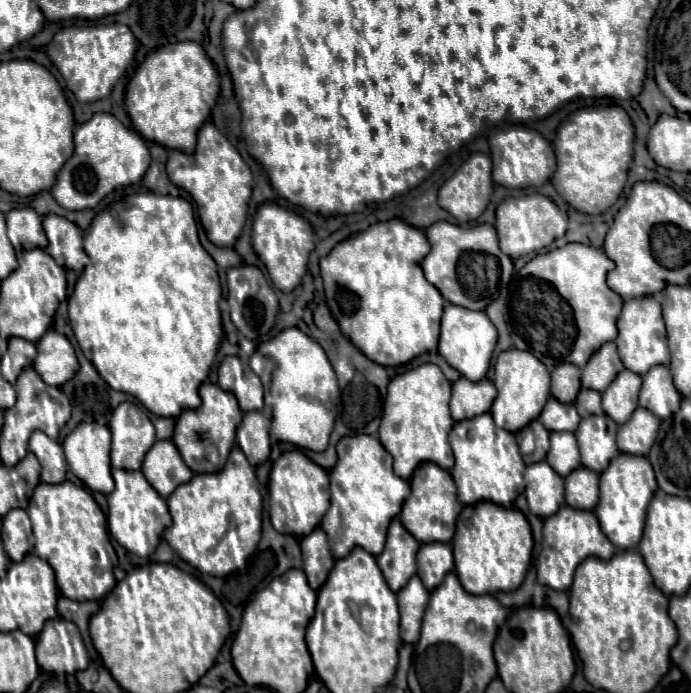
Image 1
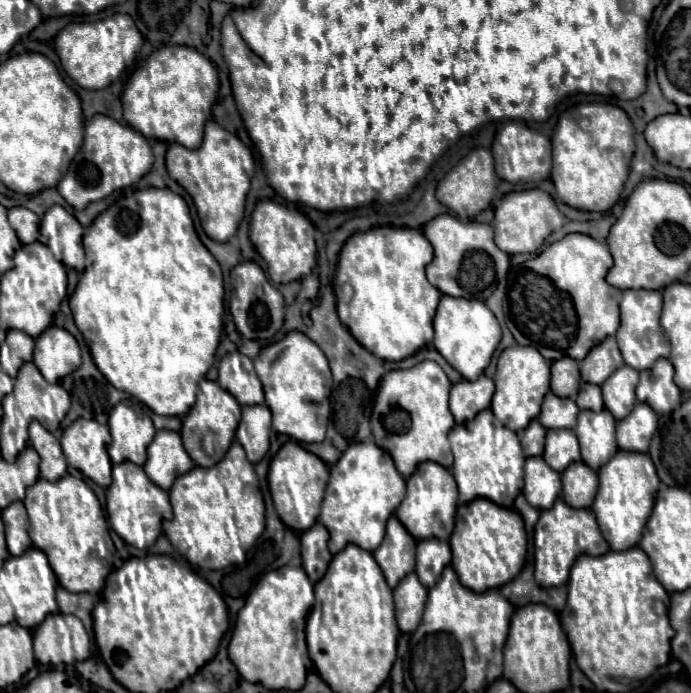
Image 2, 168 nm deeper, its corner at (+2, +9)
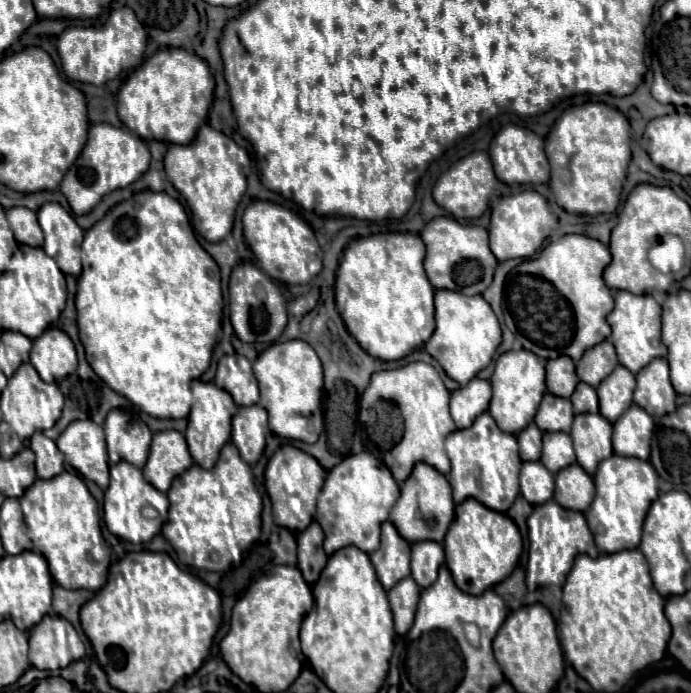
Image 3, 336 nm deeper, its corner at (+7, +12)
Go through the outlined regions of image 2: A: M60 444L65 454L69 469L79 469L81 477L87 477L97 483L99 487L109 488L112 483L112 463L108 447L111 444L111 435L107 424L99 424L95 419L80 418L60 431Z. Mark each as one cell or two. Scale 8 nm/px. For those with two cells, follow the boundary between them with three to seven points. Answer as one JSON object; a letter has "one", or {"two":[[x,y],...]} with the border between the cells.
{"A":"one"}

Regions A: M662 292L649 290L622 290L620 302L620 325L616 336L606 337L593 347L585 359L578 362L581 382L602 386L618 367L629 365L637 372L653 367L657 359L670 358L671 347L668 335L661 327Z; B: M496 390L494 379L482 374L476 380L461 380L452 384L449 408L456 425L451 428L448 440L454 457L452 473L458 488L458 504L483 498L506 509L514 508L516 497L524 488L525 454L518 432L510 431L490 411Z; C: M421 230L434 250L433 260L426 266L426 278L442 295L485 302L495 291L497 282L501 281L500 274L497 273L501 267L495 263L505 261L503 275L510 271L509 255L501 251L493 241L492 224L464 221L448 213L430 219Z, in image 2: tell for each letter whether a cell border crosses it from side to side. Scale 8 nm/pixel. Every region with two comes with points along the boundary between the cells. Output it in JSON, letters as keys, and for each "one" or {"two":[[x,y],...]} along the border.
{"A":{"two":[[616,336],[615,340],[624,364]]},"B":{"two":[[489,409],[485,408],[472,419],[456,424]]},"C":"one"}

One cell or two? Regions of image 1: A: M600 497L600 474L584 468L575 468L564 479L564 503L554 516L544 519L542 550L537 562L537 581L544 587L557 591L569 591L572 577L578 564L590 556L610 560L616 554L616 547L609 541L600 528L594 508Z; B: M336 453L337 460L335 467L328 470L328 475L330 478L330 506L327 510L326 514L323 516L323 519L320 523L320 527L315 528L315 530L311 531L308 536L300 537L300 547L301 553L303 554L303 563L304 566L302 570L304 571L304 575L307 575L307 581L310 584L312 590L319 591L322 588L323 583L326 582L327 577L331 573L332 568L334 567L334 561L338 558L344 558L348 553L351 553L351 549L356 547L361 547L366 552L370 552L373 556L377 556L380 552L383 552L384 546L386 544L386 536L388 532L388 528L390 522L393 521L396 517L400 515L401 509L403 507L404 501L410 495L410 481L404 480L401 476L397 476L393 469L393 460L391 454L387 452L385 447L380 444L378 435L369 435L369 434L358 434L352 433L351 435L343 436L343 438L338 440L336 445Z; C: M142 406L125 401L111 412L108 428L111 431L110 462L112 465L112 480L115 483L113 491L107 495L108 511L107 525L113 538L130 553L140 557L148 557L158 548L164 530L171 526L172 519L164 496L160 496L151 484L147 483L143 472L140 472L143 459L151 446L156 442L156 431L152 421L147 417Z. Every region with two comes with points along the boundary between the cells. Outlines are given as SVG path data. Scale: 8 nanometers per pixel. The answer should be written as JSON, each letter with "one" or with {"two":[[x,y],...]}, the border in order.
{"A":{"two":[[564,503],[578,509],[593,511]]},"B":{"two":[[319,527],[326,534],[330,553],[334,560]]},"C":{"two":[[112,467],[126,469],[139,471]]}}

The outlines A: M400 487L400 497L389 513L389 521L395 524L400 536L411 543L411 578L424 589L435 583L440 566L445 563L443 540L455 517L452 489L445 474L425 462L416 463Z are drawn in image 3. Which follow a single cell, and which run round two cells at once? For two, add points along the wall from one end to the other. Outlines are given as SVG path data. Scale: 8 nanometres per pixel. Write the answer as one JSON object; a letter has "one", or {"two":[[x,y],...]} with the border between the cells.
{"A":{"two":[[411,543],[425,539],[442,543]]}}

